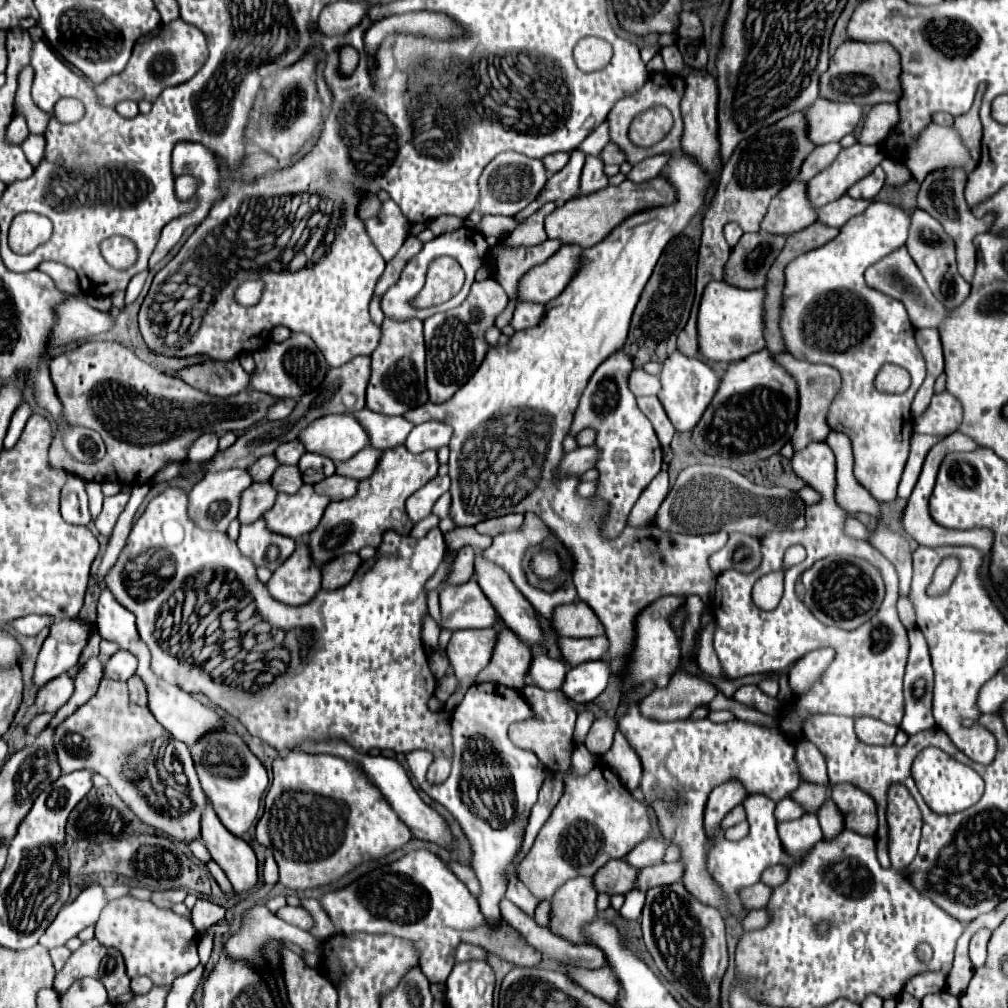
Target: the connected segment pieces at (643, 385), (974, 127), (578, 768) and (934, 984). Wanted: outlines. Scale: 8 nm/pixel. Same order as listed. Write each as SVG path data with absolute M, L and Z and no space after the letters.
M635 369L631 373L629 387L637 397L639 395L657 395L661 391L661 381L657 375L649 375L643 369Z
M981 95L975 99L975 105L971 107L969 113L953 119L953 129L957 129L957 133L973 161L979 161L981 137L983 137L983 125L979 119L979 99L981 99Z
M577 745L573 751L573 769L575 773L587 773L591 767L595 767L595 755L587 751L585 745Z
M925 971L925 973L919 973L913 979L909 979L903 991L911 993L917 999L923 999L929 993L943 991L945 985L947 985L947 973L945 971Z

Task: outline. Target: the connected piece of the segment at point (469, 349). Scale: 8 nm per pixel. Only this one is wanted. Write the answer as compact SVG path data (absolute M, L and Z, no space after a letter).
M495 277L475 281L469 297L455 309L435 313L425 319L425 347L427 347L427 389L433 403L445 403L453 393L467 383L467 379L483 363L489 345L485 341L487 329L495 325L495 319L505 311L509 299L501 283Z

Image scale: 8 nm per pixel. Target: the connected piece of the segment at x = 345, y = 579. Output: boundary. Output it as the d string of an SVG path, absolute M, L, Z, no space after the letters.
M357 553L341 555L339 559L333 559L331 563L323 565L323 589L339 589L351 581L355 571L361 565L361 557Z

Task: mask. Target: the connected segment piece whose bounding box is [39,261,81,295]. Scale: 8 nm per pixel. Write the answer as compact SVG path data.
M45 261L39 265L39 269L43 269L43 273L49 273L51 279L54 280L55 286L60 291L71 295L78 295L81 292L77 273L71 271L65 265L59 265L55 261Z

